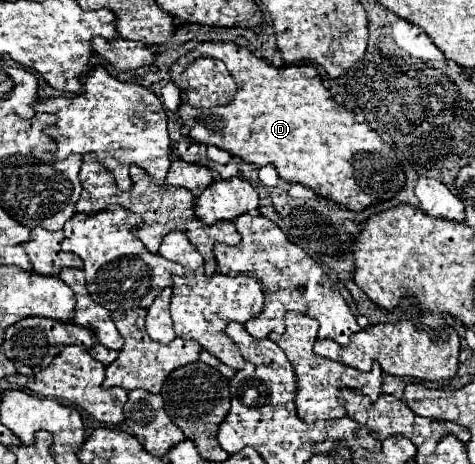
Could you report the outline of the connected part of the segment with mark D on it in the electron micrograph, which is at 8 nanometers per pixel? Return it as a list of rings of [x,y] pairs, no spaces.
[[[202,43],[196,51],[190,53],[190,59],[196,57],[236,61],[238,93],[232,103],[208,111],[194,109],[186,103],[180,105],[178,113],[182,117],[182,123],[190,127],[190,137],[194,141],[224,149],[230,155],[236,155],[246,163],[254,163],[258,167],[274,165],[284,181],[300,183],[316,191],[316,195],[332,199],[334,203],[340,203],[350,211],[364,211],[370,205],[390,201],[406,185],[404,167],[396,159],[392,147],[386,145],[382,137],[366,123],[356,123],[354,113],[346,111],[344,105],[338,105],[330,97],[314,65],[286,65],[278,69],[274,65],[268,65],[264,59],[254,57],[250,51],[236,47],[234,43]]]

